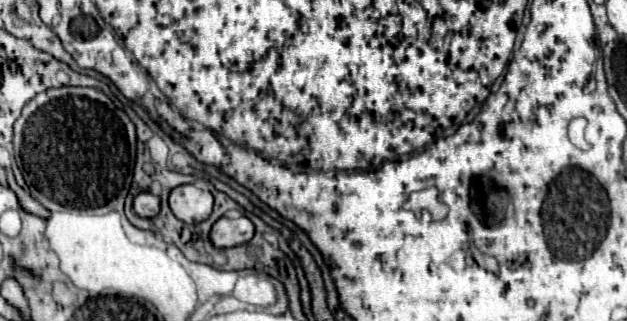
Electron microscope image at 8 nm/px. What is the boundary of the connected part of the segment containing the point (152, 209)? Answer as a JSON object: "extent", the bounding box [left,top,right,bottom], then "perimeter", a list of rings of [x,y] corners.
{"extent":[134,193,160,219],"perimeter":[[[140,193],[134,197],[134,213],[146,219],[156,217],[160,211],[160,199],[154,193]]]}

